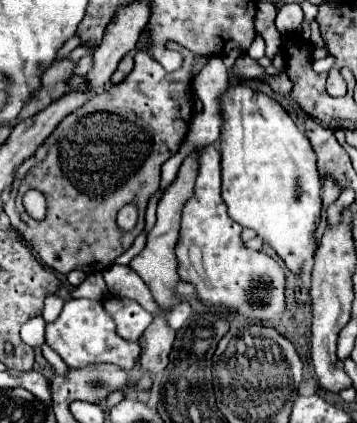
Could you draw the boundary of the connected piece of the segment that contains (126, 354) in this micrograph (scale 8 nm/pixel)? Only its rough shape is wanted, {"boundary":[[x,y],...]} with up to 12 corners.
{"boundary":[[70,299],[46,325],[46,343],[70,369],[140,355],[114,339],[100,301]]}

